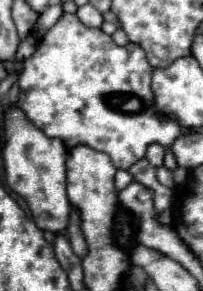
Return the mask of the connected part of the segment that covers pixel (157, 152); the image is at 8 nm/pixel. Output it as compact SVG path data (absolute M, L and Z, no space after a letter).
M152 144L152 146L148 146L146 158L150 160L150 164L160 166L160 164L162 164L162 158L164 158L164 148L162 148L160 144Z

